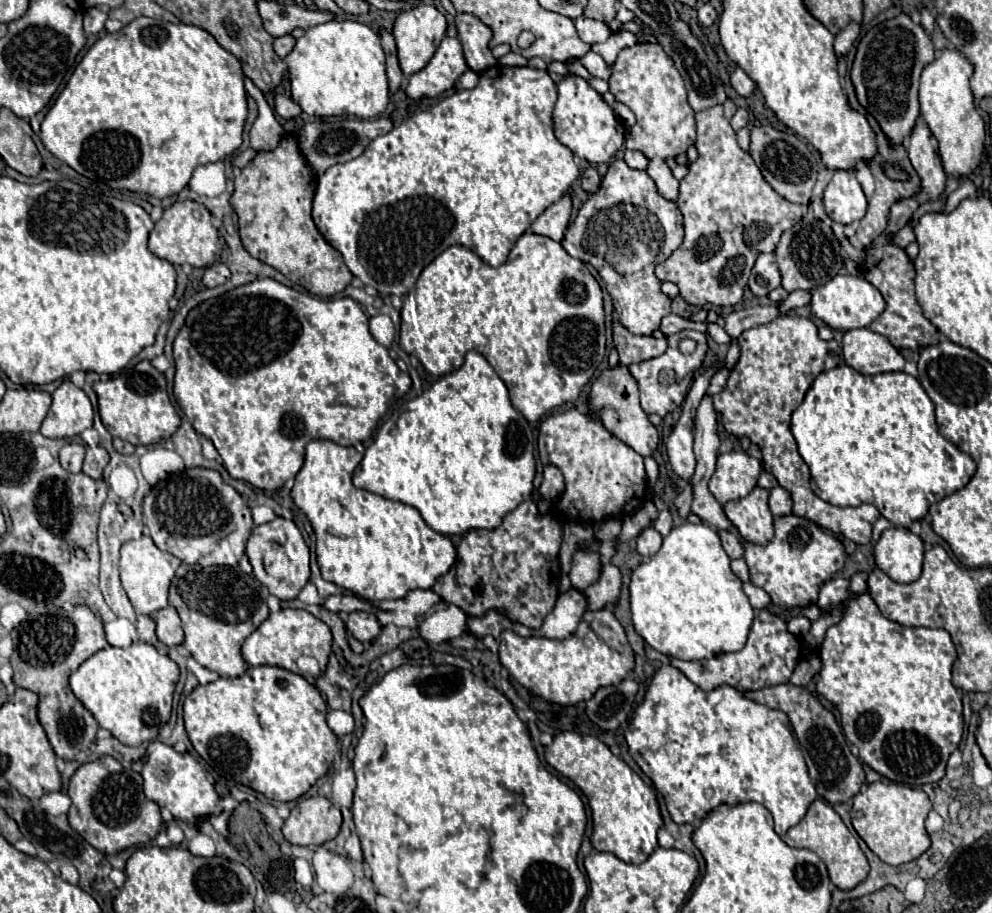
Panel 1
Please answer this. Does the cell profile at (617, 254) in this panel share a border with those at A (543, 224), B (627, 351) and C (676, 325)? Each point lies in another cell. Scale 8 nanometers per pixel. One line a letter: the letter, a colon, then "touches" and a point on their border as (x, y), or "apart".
A: touches (564, 233)
B: touches (627, 328)
C: touches (662, 318)

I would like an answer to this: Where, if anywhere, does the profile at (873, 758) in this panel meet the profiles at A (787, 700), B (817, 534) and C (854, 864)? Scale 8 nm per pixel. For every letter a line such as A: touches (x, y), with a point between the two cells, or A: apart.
A: touches (843, 730)
B: touches (823, 584)
C: apart

